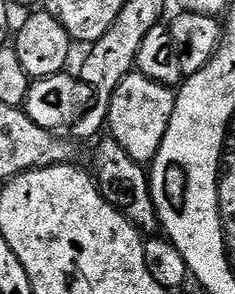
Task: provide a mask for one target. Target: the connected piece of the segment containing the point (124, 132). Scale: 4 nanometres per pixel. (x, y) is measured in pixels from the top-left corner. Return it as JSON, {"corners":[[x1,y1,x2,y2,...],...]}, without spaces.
{"corners":[[134,70,116,86,115,92,108,105,108,132,112,135,113,143,117,144,131,160,135,160,140,166,149,165,156,158,160,150,160,142,164,142,164,134,168,130,168,122,172,118,175,93,164,84,158,84,155,80,149,80,141,72]]}

